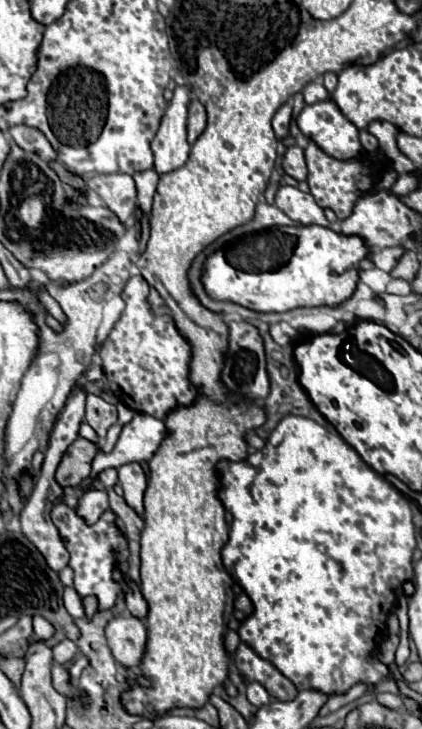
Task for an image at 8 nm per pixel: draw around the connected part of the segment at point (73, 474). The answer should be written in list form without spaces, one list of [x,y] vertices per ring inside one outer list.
[[[77,437],[67,453],[63,455],[61,463],[59,463],[59,469],[57,469],[57,483],[61,487],[67,487],[67,485],[79,485],[85,477],[89,477],[91,473],[91,461],[93,457],[99,453],[99,447],[93,443],[93,441],[87,441],[83,437]]]

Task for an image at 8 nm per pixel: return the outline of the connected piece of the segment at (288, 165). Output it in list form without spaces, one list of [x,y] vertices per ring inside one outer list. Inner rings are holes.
[[[291,145],[283,153],[283,171],[291,175],[297,181],[303,181],[307,177],[307,167],[305,167],[305,155],[303,149],[297,145]]]

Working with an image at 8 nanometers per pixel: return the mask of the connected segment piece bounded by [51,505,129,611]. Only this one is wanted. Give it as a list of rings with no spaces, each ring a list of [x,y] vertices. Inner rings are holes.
[[[55,505],[51,511],[51,519],[55,527],[59,529],[59,535],[63,539],[63,545],[69,551],[69,567],[75,573],[73,587],[79,593],[81,599],[93,595],[97,597],[99,611],[107,611],[107,607],[113,607],[119,593],[123,591],[123,583],[113,579],[113,571],[119,569],[123,575],[129,571],[129,543],[125,533],[117,525],[117,515],[113,511],[105,511],[97,523],[89,525],[75,515],[75,509],[67,505]]]

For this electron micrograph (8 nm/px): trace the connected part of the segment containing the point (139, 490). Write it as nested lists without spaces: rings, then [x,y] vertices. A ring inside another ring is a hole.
[[[129,463],[119,467],[119,481],[125,491],[125,501],[135,509],[137,515],[143,515],[143,495],[147,489],[147,477],[139,463]]]

